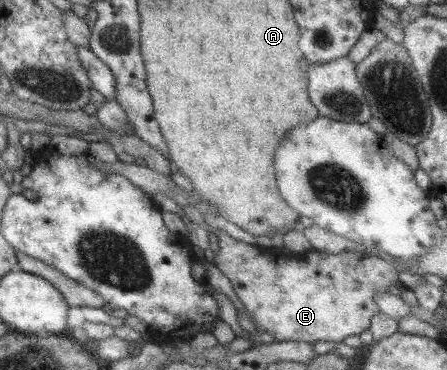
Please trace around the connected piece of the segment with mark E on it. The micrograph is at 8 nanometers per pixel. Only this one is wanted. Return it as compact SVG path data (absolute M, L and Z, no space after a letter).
M212 229L217 237L218 251L207 255L208 260L231 282L238 300L254 318L254 327L267 332L276 341L341 342L346 336L358 336L370 326L370 318L378 314L374 294L386 292L390 286L399 287L397 268L390 262L368 256L363 249L330 254L310 250L302 258L274 258L268 249L235 240L220 229Z

